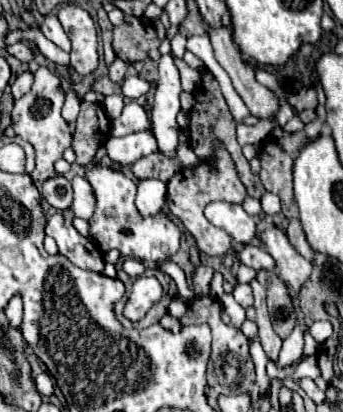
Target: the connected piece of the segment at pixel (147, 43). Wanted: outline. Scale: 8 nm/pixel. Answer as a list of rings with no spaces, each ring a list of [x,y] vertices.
[[[125,16],[125,24],[113,30],[115,54],[127,62],[143,62],[151,58],[159,60],[159,38],[153,24],[135,16]]]

